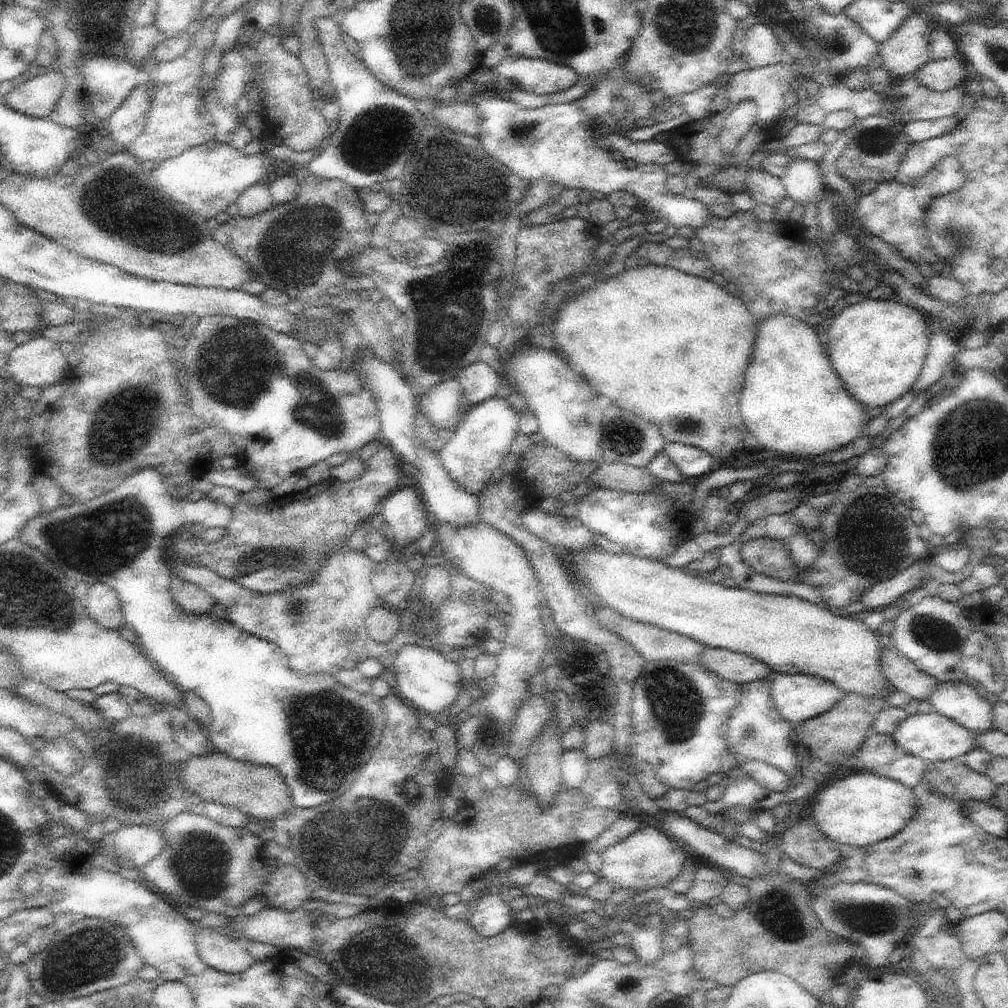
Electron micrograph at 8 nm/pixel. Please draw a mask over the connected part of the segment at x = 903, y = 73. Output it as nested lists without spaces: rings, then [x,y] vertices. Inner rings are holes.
[[[913,12],[903,26],[879,48],[879,56],[883,68],[891,74],[891,80],[903,80],[907,76],[917,74],[931,58],[931,34],[933,22],[925,18],[921,12]]]

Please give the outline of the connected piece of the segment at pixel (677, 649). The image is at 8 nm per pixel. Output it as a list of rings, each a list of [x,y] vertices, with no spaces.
[[[609,606],[605,608],[595,608],[595,620],[603,626],[609,628],[611,632],[619,634],[621,638],[625,638],[635,652],[641,654],[643,660],[657,660],[657,662],[679,662],[679,664],[691,664],[691,662],[699,662],[703,658],[703,650],[707,650],[701,642],[689,638],[689,636],[681,636],[677,632],[659,628],[659,626],[651,626],[651,624],[643,624],[637,620],[629,620],[625,616],[621,616],[619,612],[611,610]]]

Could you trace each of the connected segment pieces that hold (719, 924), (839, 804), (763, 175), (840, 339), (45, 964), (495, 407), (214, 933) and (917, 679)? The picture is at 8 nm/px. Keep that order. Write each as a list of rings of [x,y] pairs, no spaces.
[[[783,872],[775,876],[763,874],[763,876],[751,878],[749,900],[743,906],[743,910],[735,912],[733,918],[719,918],[711,906],[697,904],[687,924],[689,924],[689,942],[693,950],[693,960],[695,960],[693,968],[701,976],[701,980],[717,982],[717,986],[735,986],[743,978],[757,972],[779,972],[799,982],[819,1002],[831,1004],[833,1002],[831,988],[839,982],[839,976],[843,974],[843,966],[847,964],[851,966],[851,958],[855,956],[855,948],[851,946],[849,940],[839,938],[833,932],[827,932],[819,922],[813,910],[811,890],[799,880],[789,878]]]
[[[865,768],[857,774],[835,780],[825,790],[819,790],[811,816],[819,832],[837,842],[839,846],[869,848],[907,828],[907,822],[919,814],[919,802],[913,788],[887,778],[885,772],[867,772]]]
[[[755,170],[745,180],[745,194],[749,194],[757,204],[767,204],[777,208],[783,198],[787,198],[781,178],[773,178],[763,170]]]
[[[869,296],[865,300],[859,300],[847,308],[843,308],[837,316],[829,316],[831,326],[827,330],[827,354],[831,358],[831,364],[843,384],[847,386],[847,392],[857,398],[867,410],[887,410],[895,400],[899,400],[903,394],[911,392],[913,386],[917,384],[921,370],[925,366],[925,358],[929,354],[929,342],[931,342],[931,332],[929,332],[929,318],[907,306],[907,304],[897,304],[891,300],[871,300]]]
[[[81,916],[79,922],[69,926],[69,930],[57,932],[53,942],[39,954],[31,956],[25,966],[31,990],[45,1002],[51,1000],[63,1006],[77,998],[127,986],[131,980],[139,978],[139,972],[145,968],[145,960],[139,956],[139,950],[131,944],[131,938],[123,928],[101,918]]]
[[[489,398],[477,406],[471,406],[465,420],[459,424],[449,442],[437,452],[441,464],[453,478],[457,486],[461,486],[469,496],[481,496],[483,488],[493,474],[495,468],[501,466],[501,458],[511,452],[513,438],[519,434],[519,418],[521,412],[509,404],[505,398]]]
[[[199,928],[197,932],[197,954],[213,970],[235,976],[245,972],[255,962],[247,954],[247,946],[251,944],[249,940],[227,938],[219,930],[211,928]]]
[[[883,648],[883,674],[897,692],[907,692],[917,702],[929,702],[941,684],[937,678],[919,670],[897,648]]]

